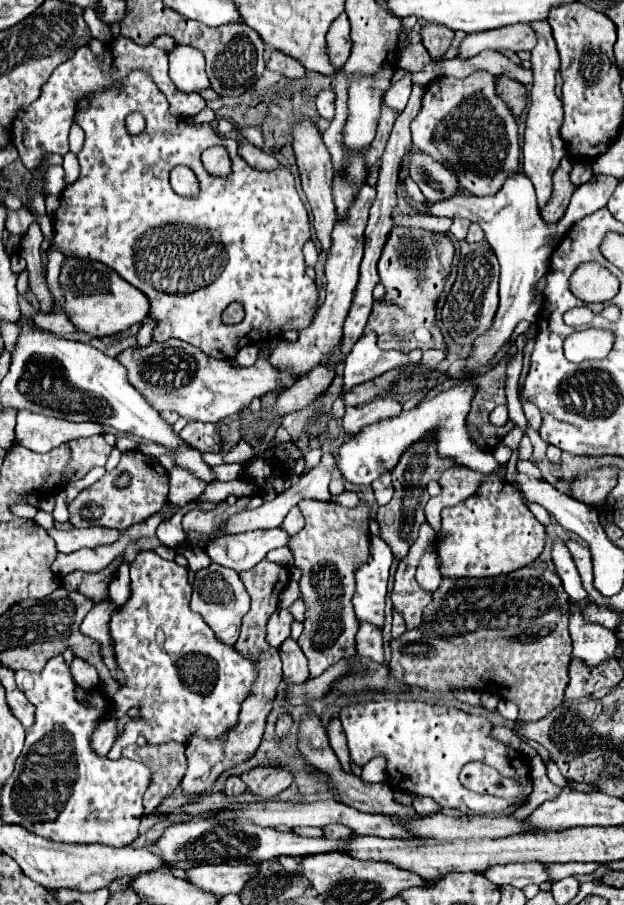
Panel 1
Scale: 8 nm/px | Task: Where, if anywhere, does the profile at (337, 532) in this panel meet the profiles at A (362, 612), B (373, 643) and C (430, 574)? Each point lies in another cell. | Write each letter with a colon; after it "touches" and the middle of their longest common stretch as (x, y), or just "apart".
A: touches (354, 581)
B: touches (355, 639)
C: apart

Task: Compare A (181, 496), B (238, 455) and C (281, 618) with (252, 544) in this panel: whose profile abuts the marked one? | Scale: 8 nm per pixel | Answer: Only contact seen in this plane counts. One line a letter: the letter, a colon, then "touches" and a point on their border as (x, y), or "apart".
A: apart
B: apart
C: apart

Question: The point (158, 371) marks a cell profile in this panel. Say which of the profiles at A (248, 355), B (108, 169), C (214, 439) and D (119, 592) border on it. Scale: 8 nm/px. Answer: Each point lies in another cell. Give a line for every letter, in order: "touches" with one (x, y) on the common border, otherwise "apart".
A: touches (252, 363)
B: touches (193, 346)
C: touches (205, 421)
D: apart

